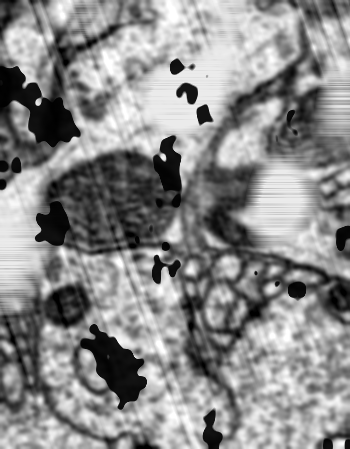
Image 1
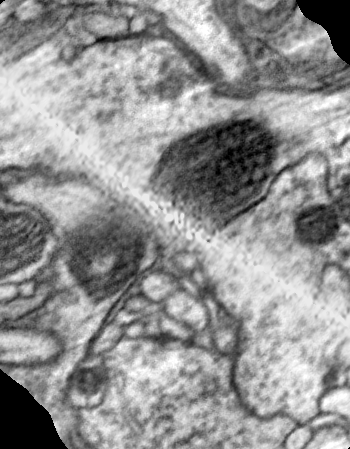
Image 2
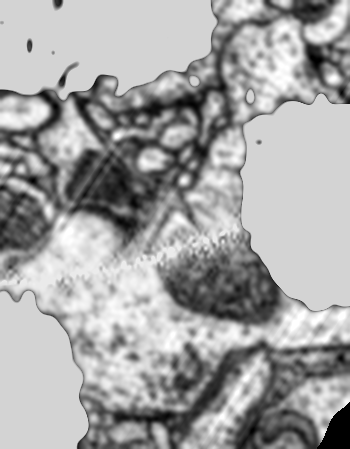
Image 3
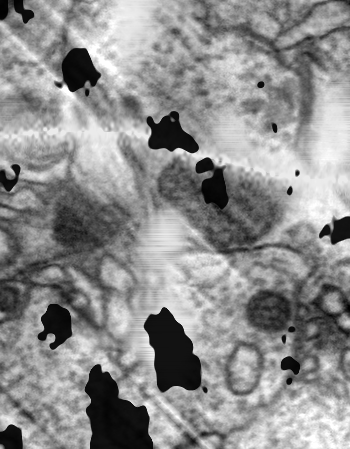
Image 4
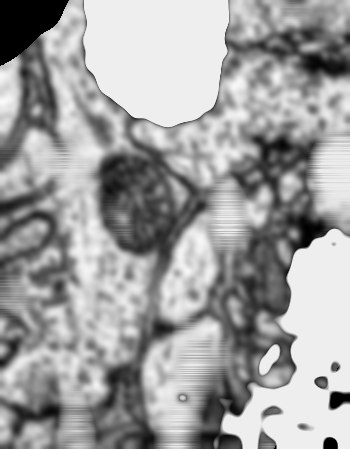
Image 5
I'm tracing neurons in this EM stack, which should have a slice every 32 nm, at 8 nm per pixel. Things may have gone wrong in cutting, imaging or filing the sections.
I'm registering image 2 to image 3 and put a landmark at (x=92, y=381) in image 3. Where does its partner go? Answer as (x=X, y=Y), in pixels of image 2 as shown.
(x=76, y=78)

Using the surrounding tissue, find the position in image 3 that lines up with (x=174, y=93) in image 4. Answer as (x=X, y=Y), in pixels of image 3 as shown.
(x=98, y=323)

